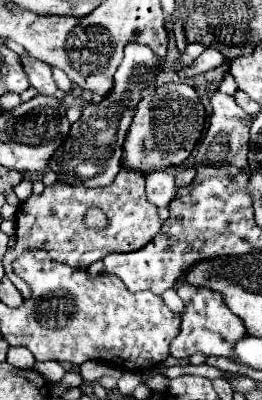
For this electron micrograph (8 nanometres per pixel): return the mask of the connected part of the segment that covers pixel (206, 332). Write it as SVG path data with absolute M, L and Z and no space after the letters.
M179 284L177 294L185 304L183 310L183 324L179 336L171 342L171 356L175 358L189 358L195 352L203 352L207 356L231 356L233 344L241 340L245 334L245 324L241 318L235 316L217 292L209 292L209 288L189 288L189 284Z

